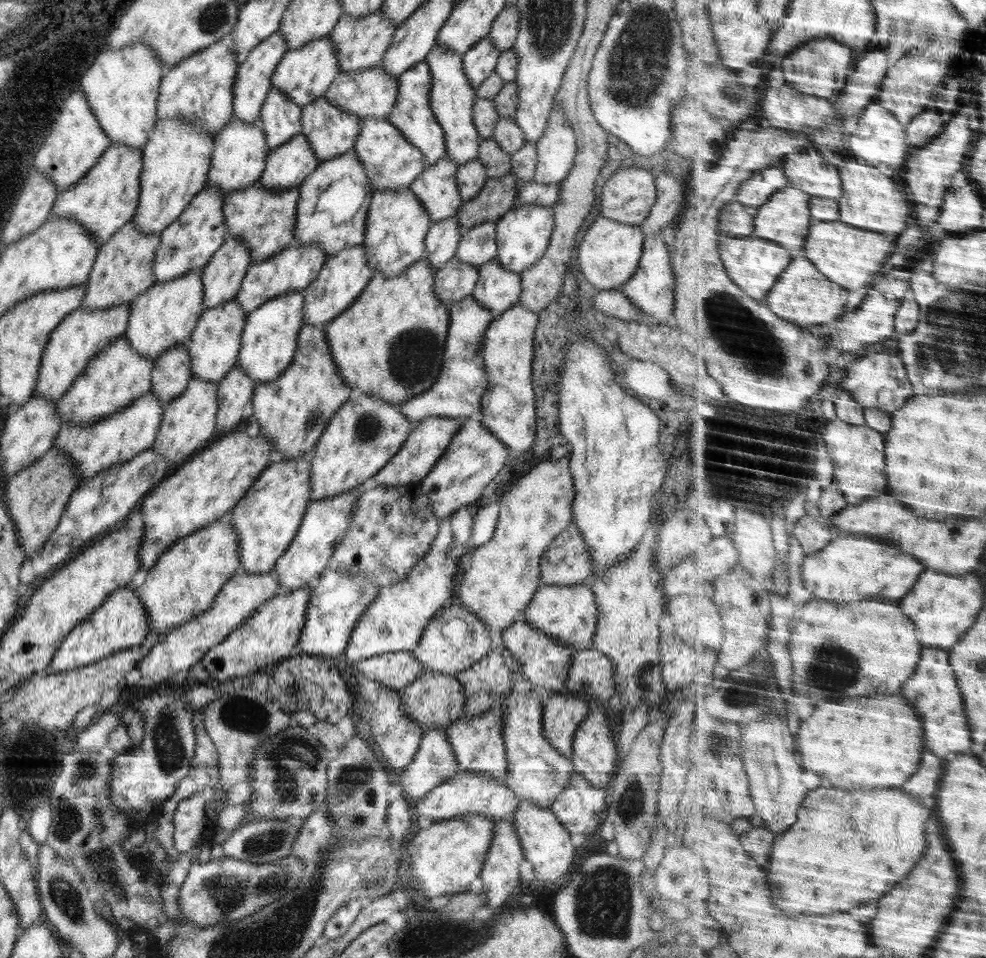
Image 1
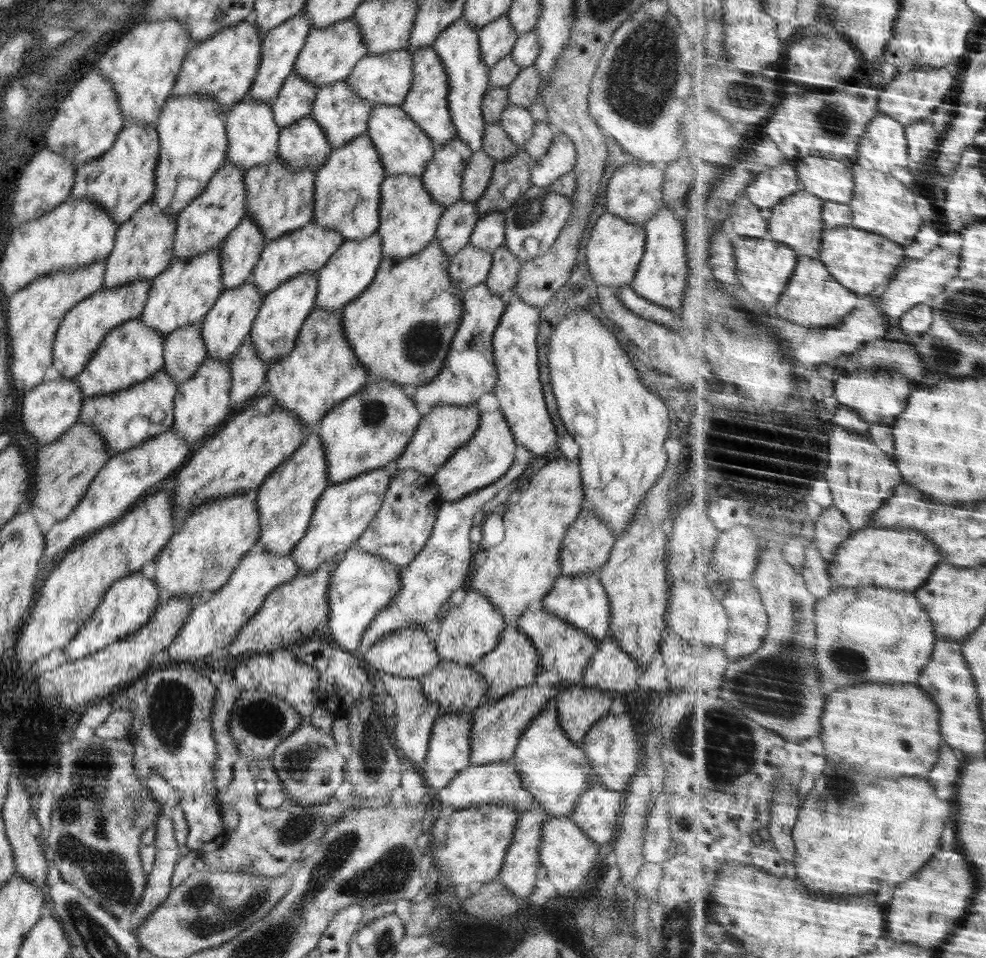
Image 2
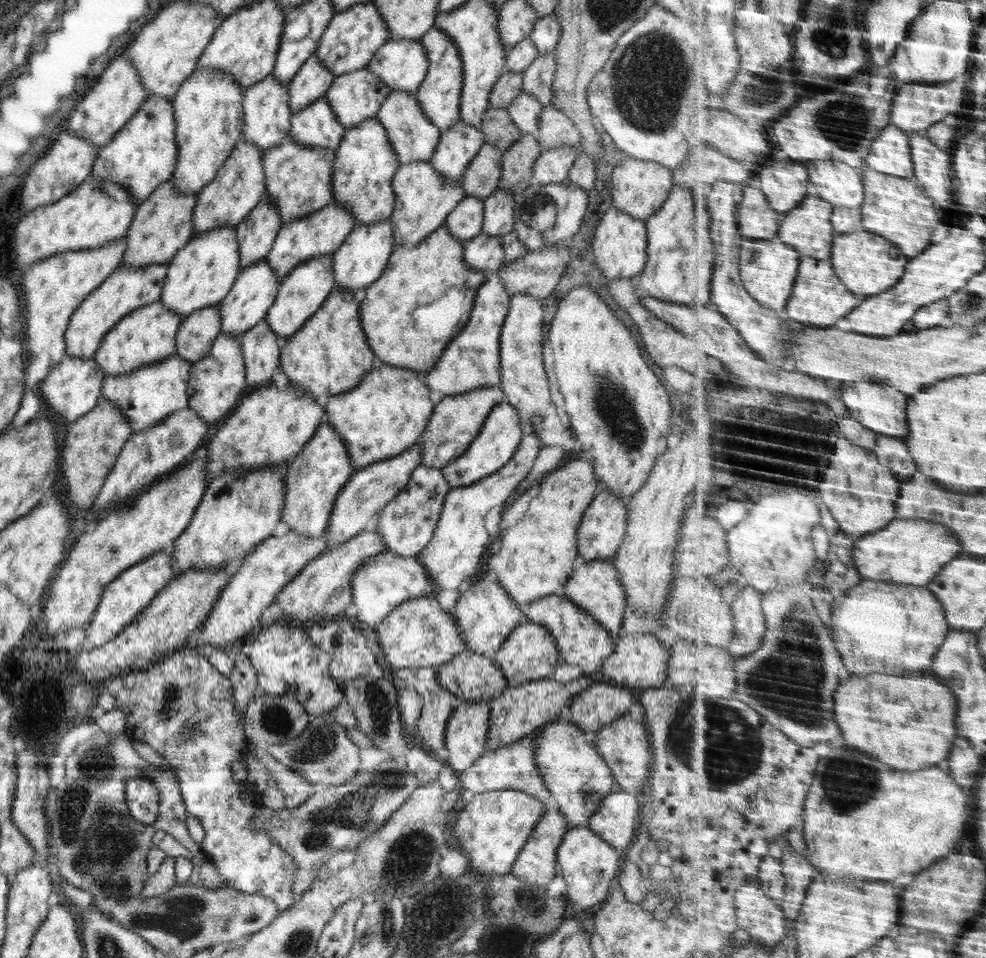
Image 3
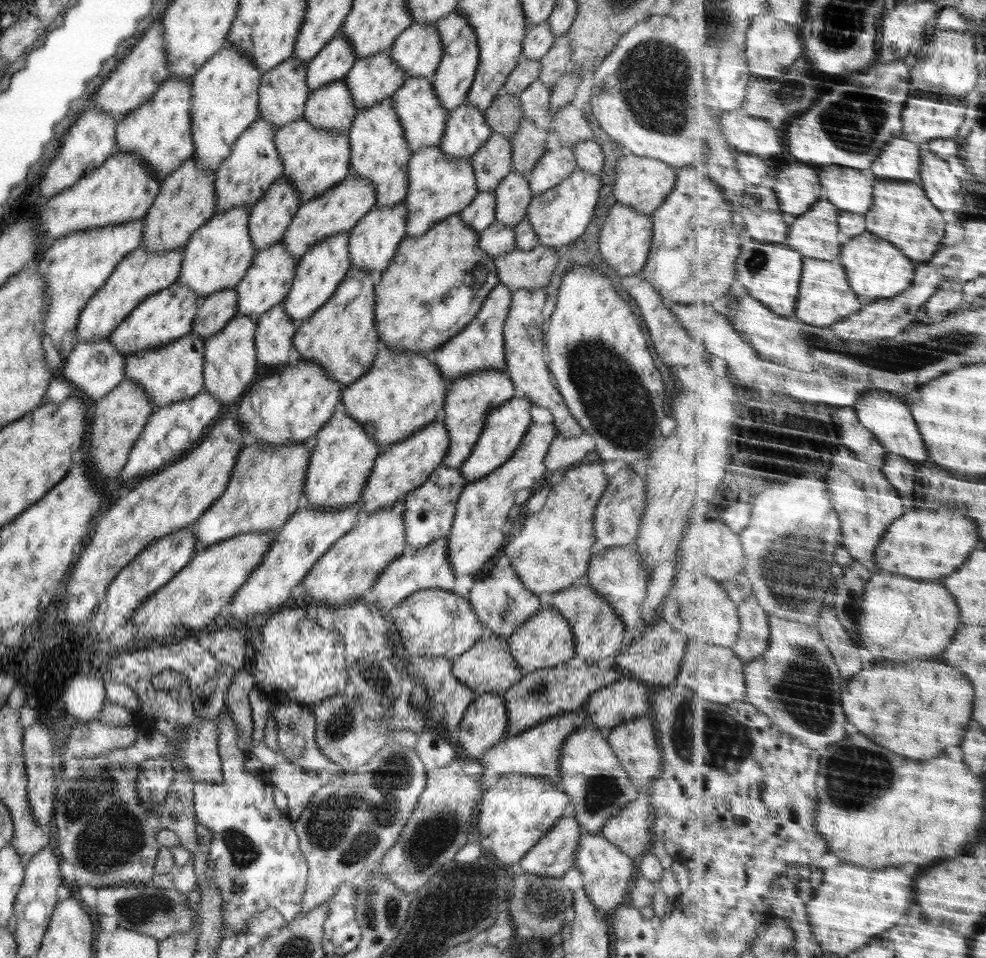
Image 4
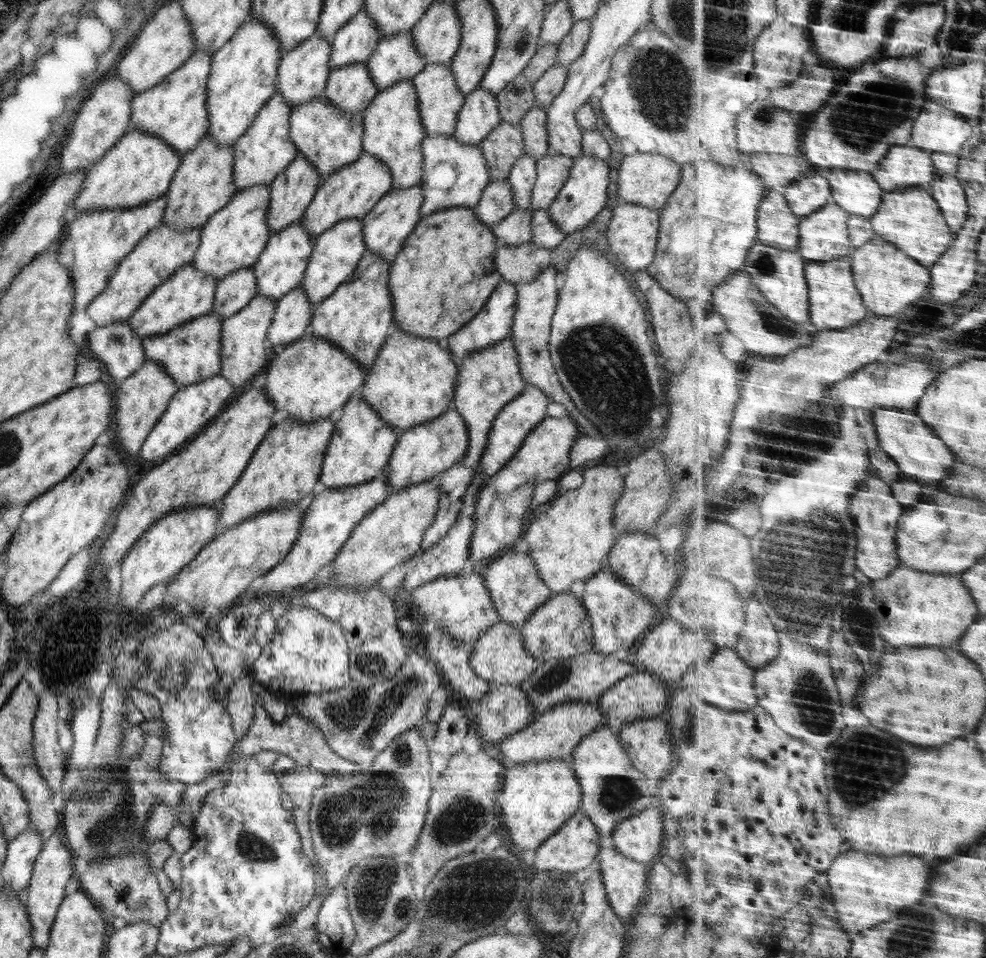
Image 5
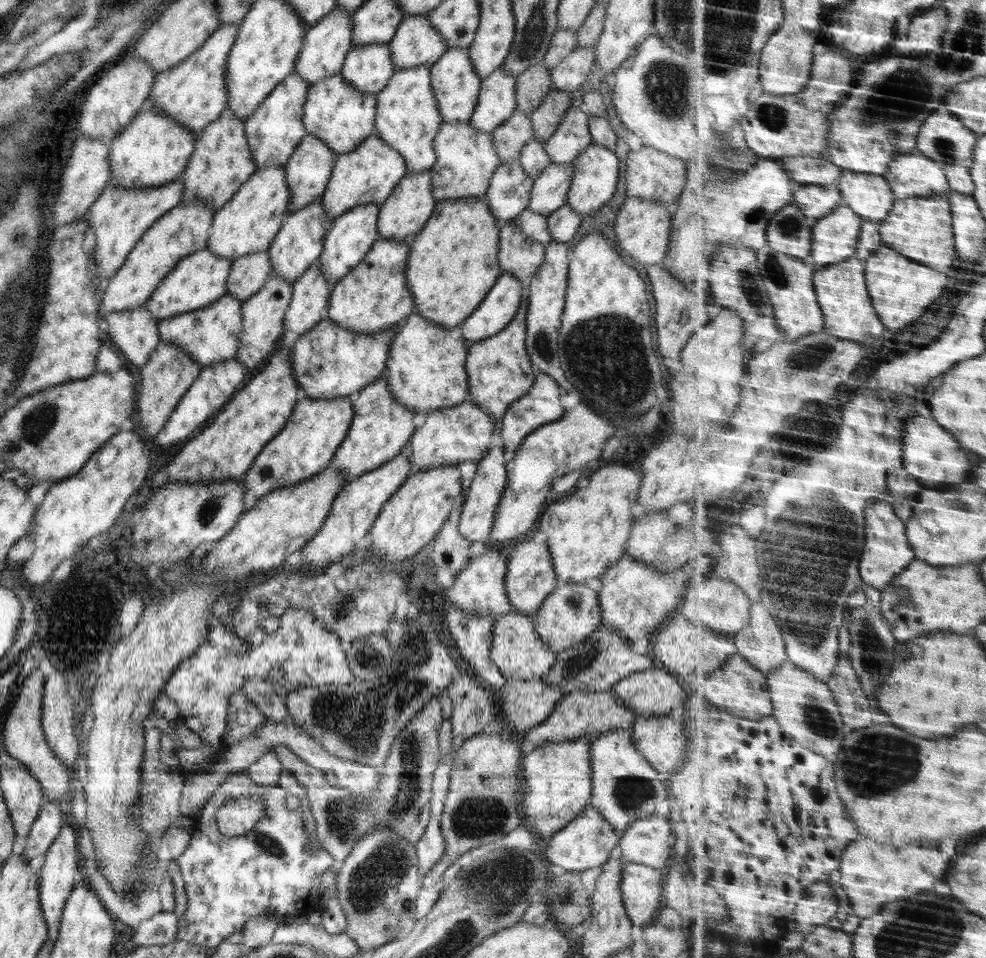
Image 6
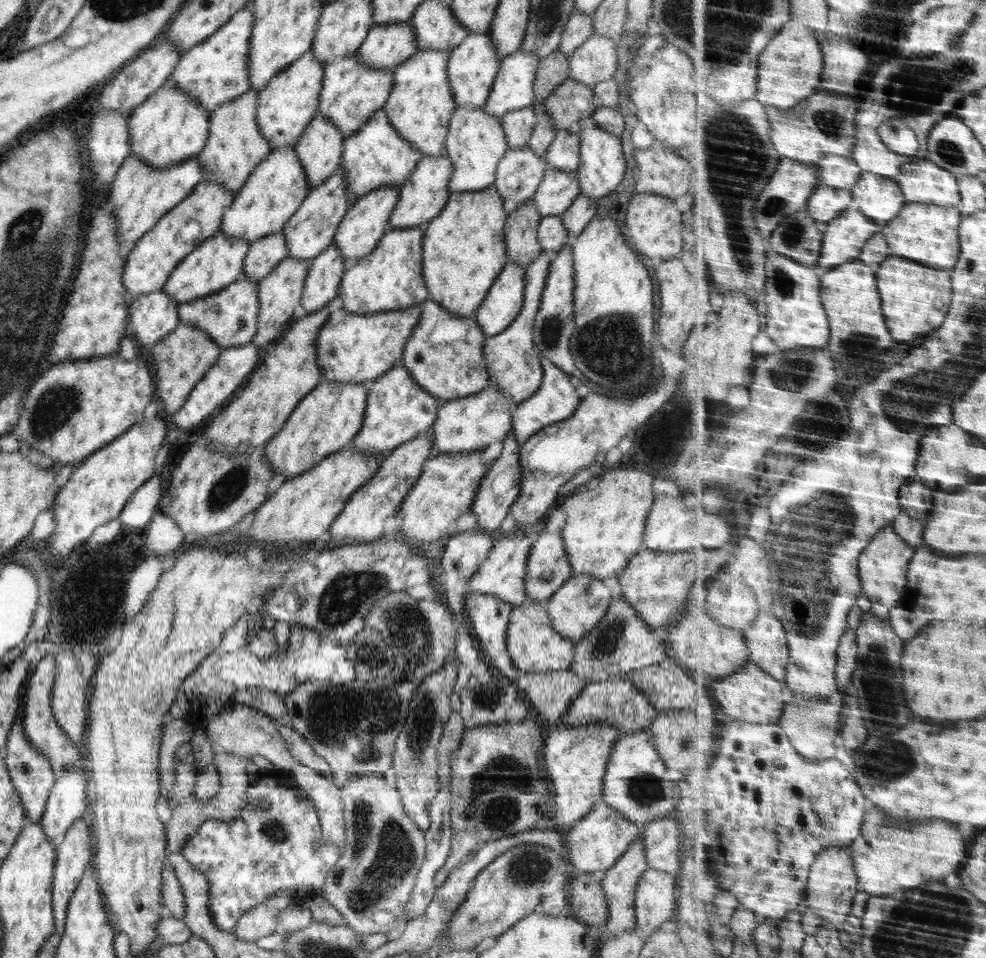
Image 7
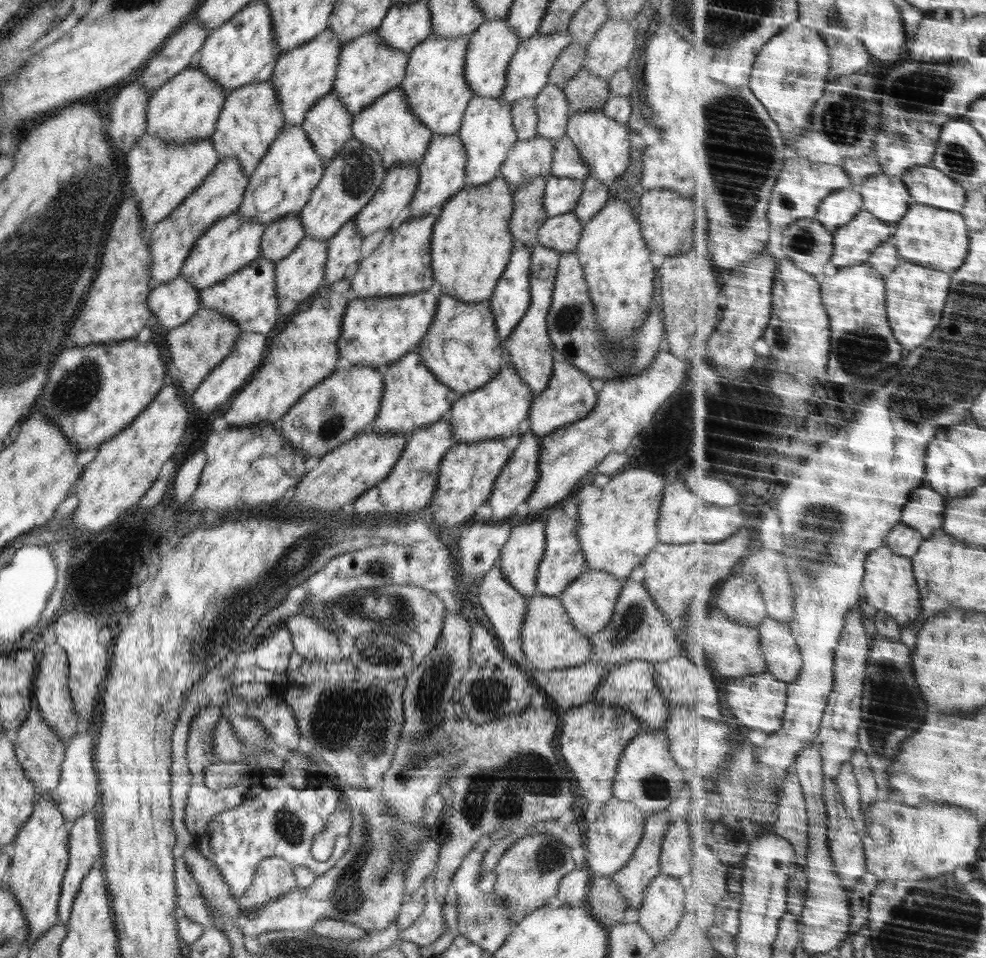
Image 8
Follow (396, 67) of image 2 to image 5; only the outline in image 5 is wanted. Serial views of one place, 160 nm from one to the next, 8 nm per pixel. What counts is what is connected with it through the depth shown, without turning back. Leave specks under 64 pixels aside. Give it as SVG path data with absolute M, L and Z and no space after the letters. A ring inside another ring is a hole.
M434 1L409 33L428 65L450 63L461 43L461 22L455 3Z

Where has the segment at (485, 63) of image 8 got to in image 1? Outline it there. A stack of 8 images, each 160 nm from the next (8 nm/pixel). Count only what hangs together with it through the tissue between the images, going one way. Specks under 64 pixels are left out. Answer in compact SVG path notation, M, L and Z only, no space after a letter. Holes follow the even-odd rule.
M366 118L361 126L360 136L356 138L356 146L352 150L364 165L364 171L374 191L382 191L383 188L392 191L406 188L427 167L422 151L406 140L404 134L400 133L389 120Z

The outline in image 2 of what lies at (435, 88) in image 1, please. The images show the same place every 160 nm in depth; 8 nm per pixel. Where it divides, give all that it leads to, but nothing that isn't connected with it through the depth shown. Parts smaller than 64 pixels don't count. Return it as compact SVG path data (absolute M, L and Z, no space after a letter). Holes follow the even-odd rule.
M462 16L445 28L431 44L448 75L448 110L458 133L457 138L464 141L472 152L480 151L483 146L486 122L482 116L481 104L484 93L489 89L488 71L490 70L490 66L483 63L478 35L479 29Z

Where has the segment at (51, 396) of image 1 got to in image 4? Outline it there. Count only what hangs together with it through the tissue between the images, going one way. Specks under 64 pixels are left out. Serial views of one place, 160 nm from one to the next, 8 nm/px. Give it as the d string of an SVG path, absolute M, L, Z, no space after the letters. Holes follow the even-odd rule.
M139 246L135 251L127 254L114 269L114 272L107 278L104 286L101 286L95 296L88 300L84 306L75 330L77 330L78 341L92 341L109 338L110 333L123 320L137 308L146 298L155 292L161 291L174 284L182 268L183 248L165 251L164 254L154 254Z

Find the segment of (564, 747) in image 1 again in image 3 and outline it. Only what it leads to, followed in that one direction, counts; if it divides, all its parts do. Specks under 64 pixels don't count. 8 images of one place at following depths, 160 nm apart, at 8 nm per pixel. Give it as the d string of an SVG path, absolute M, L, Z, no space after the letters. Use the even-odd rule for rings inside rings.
M595 684L576 695L569 708L572 722L586 732L597 732L604 725L626 714L636 702L632 690L622 686Z

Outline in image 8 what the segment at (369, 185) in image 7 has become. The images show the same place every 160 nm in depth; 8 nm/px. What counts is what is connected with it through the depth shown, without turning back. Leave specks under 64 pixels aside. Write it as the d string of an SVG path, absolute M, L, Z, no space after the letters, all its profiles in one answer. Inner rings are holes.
M400 84L356 113L351 124L354 138L378 152L387 170L406 163L414 163L418 167L433 136L413 113L408 101Z

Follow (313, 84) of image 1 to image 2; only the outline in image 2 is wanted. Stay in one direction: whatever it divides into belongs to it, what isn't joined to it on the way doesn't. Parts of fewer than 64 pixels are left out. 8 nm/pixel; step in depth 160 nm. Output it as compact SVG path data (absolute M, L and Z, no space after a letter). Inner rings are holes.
M348 17L328 26L314 28L308 33L305 46L299 52L293 73L299 74L315 86L322 87L336 81L344 80L357 65L357 62L367 54L367 48L357 22Z

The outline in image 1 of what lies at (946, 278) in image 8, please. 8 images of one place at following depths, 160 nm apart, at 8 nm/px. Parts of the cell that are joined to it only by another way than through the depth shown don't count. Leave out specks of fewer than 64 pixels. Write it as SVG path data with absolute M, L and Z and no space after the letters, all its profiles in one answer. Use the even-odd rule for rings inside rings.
M842 221L814 223L805 246L804 256L816 264L816 268L830 280L836 280L838 284L848 290L869 288L870 278L874 278L876 272L882 270L882 262L898 246L899 240L894 240L894 244L890 244L884 234L870 229L858 228Z

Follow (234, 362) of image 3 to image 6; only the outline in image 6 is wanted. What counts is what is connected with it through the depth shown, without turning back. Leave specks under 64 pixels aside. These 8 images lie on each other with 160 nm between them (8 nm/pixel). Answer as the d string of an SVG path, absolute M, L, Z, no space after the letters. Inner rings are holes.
M271 275L264 286L250 298L242 302L241 313L243 318L240 346L236 351L235 359L239 360L247 370L254 370L264 365L271 357L277 346L277 341L283 336L283 318L290 304L293 293L293 283L276 275Z

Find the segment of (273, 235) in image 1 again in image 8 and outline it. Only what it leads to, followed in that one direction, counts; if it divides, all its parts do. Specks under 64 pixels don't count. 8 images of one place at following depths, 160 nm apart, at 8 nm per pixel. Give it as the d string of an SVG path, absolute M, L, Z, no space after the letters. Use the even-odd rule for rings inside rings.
M365 32L342 46L339 54L333 92L340 102L355 115L369 104L375 102L385 92L399 86L406 74L409 53L400 52L388 46L377 33Z

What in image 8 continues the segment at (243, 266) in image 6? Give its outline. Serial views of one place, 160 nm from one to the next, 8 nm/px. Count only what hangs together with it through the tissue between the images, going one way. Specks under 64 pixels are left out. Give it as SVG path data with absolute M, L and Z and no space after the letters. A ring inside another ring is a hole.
M299 214L285 216L268 223L261 236L259 257L276 263L288 256L305 237Z

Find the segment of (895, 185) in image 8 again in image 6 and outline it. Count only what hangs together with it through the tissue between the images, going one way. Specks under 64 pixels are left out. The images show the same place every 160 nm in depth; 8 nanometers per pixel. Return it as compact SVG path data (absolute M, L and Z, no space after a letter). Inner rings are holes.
M846 169L838 185L843 190L844 203L868 221L886 220L898 202L895 189L882 175Z

